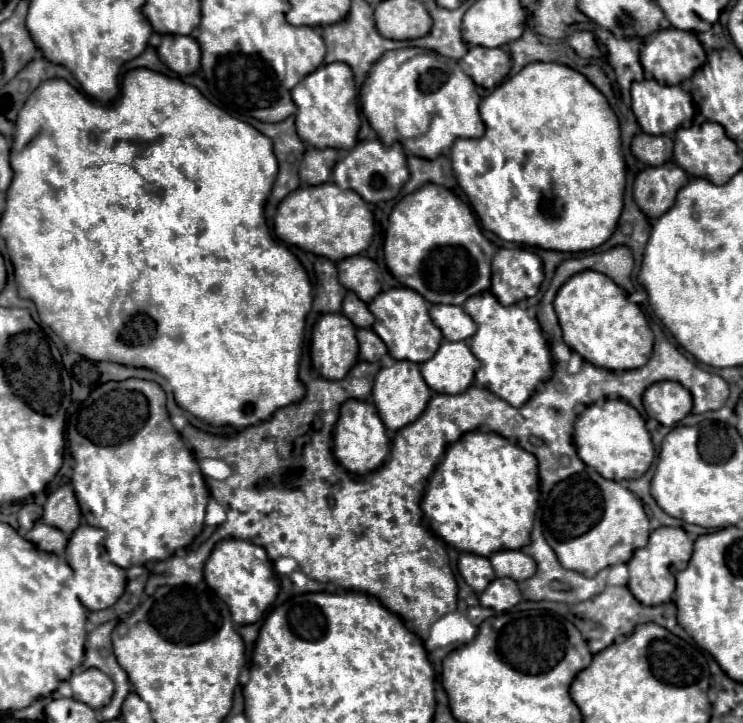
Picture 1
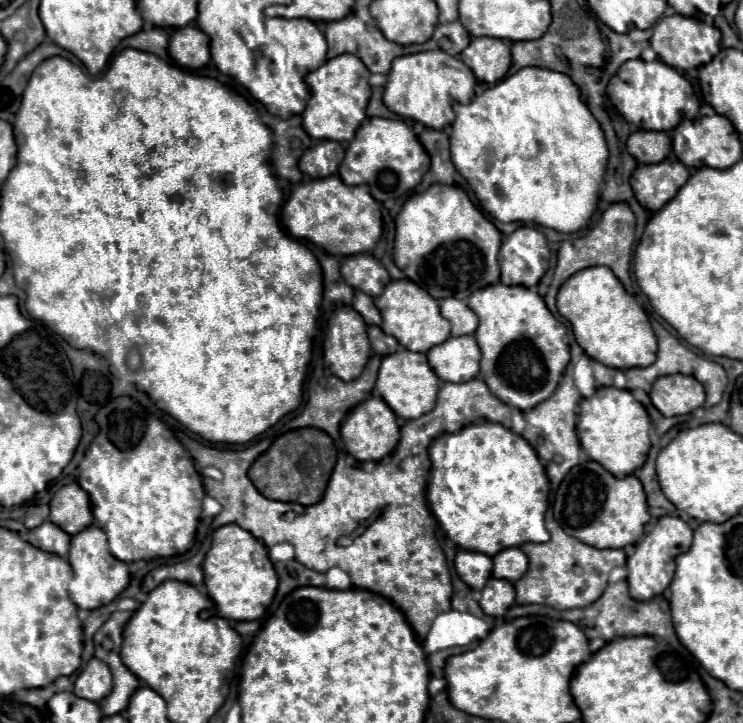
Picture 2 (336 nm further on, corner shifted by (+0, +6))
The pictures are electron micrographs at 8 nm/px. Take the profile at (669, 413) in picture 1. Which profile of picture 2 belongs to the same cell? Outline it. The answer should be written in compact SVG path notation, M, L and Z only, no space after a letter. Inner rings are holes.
M684 374L660 376L652 386L650 398L664 416L680 416L704 404L704 386Z

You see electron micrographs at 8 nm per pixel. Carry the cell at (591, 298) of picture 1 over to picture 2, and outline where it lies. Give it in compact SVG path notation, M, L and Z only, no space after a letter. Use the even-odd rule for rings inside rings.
M592 266L576 272L556 296L558 312L572 324L572 332L582 350L610 368L650 366L656 360L656 336L642 306L624 290L622 282L608 266Z

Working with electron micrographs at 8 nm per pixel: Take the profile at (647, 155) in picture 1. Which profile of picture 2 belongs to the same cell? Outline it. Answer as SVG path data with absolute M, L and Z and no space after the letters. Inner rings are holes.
M638 130L630 134L626 148L640 164L656 164L656 162L662 162L670 154L672 140L666 132Z

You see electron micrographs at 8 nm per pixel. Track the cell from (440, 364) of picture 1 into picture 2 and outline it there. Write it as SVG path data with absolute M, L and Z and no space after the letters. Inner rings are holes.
M474 336L448 338L428 352L428 364L444 382L468 382L480 370L480 348Z

